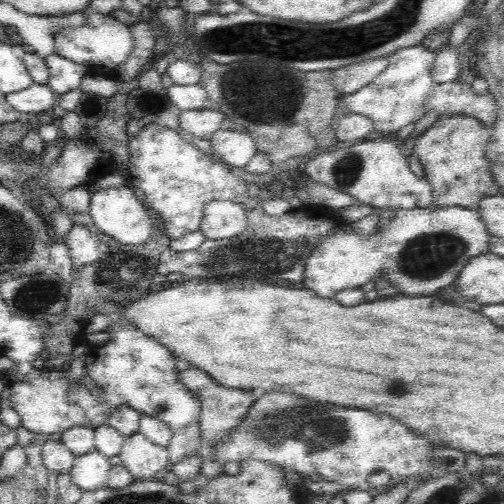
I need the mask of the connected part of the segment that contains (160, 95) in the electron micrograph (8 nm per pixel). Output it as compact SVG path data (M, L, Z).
M144 69L137 77L139 86L128 93L126 109L130 118L142 118L145 124L164 124L170 130L178 130L181 111L168 97L164 85L158 88L158 74Z

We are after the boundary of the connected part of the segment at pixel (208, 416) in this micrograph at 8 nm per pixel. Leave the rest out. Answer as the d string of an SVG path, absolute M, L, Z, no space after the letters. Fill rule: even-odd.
M188 368L184 372L179 372L178 379L200 399L199 429L201 430L204 449L210 448L214 444L220 444L226 436L230 436L229 432L237 427L238 423L242 422L244 415L250 408L250 404L254 402L252 392L244 392L240 388L226 388L226 386L218 384L214 378L210 378L206 372L202 372L200 368Z

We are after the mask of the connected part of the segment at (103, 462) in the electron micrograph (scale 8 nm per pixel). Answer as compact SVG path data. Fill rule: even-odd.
M93 449L88 454L75 456L70 477L83 492L106 487L111 465L108 458Z

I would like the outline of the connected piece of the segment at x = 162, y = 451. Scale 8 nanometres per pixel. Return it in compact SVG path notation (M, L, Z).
M139 432L125 438L119 457L122 460L122 466L128 469L135 480L153 480L160 470L169 469L170 466L167 448L153 444Z

